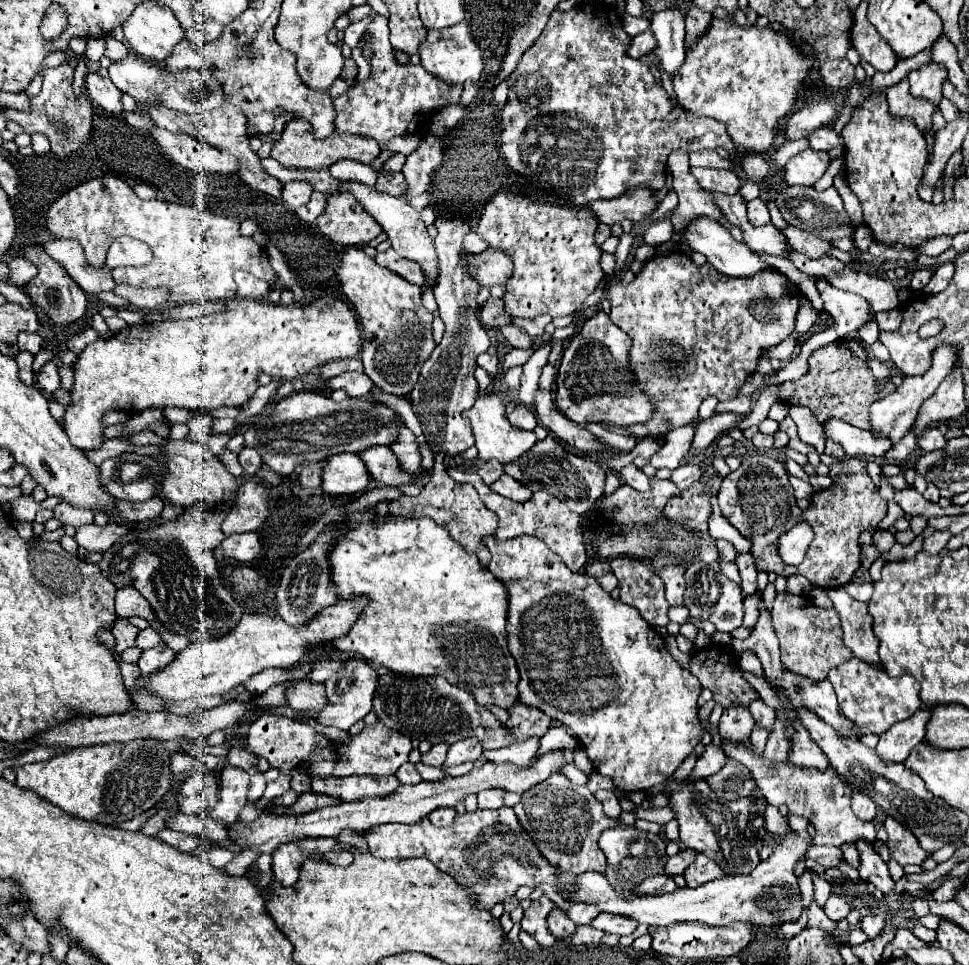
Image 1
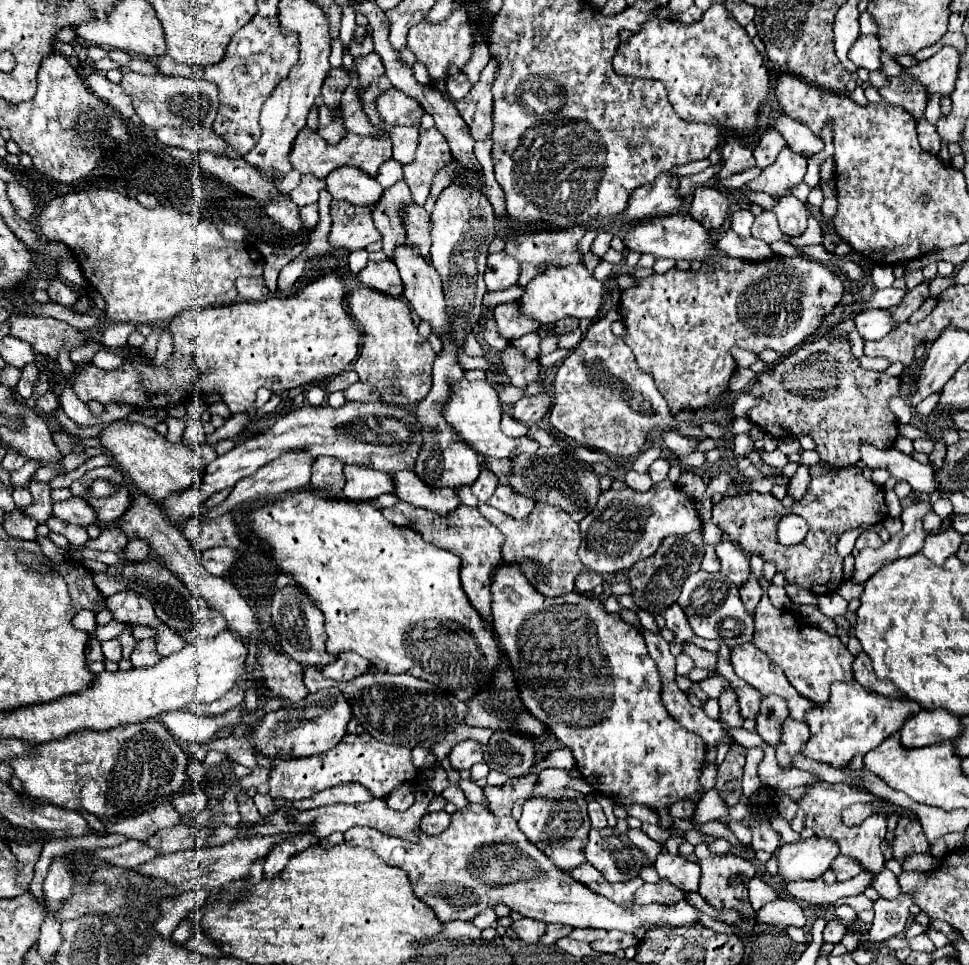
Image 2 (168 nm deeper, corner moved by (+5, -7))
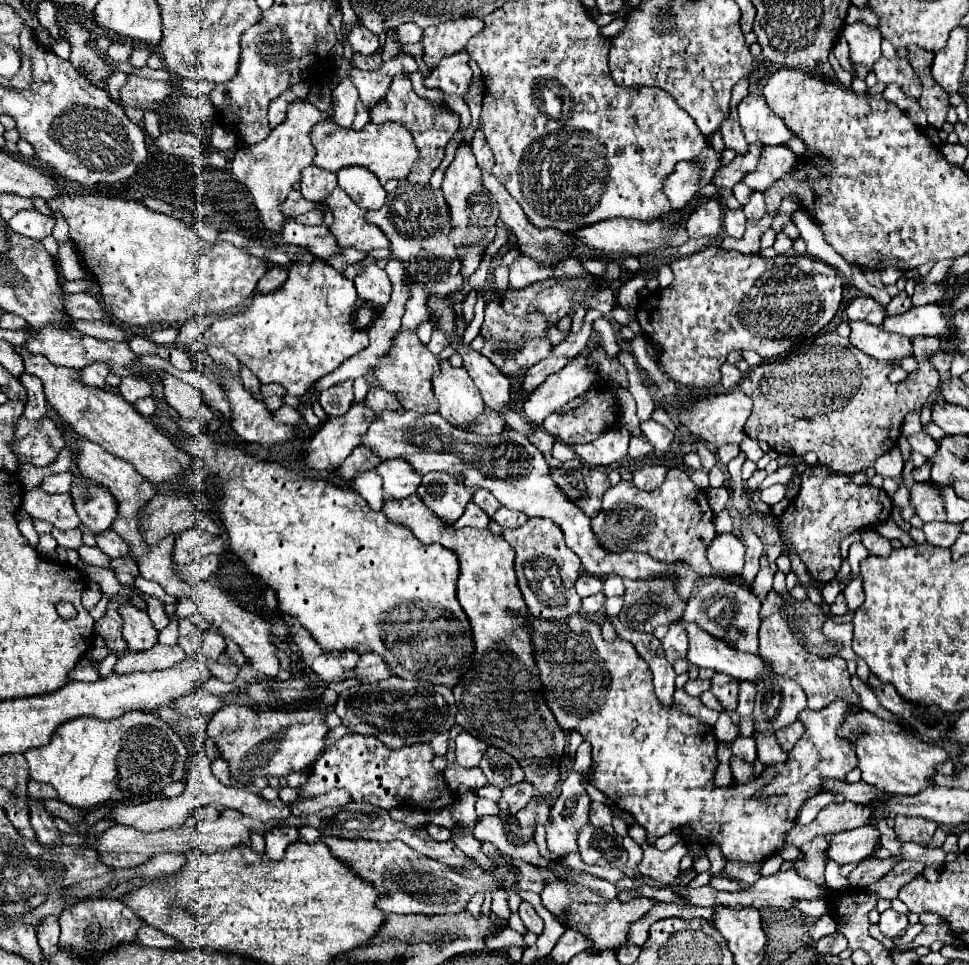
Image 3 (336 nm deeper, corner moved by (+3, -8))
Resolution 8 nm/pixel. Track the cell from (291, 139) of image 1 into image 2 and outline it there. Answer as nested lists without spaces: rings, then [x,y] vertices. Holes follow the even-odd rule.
[[[302,128],[300,130],[300,136],[296,138],[296,148],[292,150],[292,166],[300,172],[300,174],[308,174],[312,172],[314,176],[320,176],[320,178],[326,178],[332,170],[340,168],[340,166],[356,166],[360,170],[364,170],[366,174],[370,174],[372,178],[378,174],[378,168],[388,162],[392,158],[392,142],[390,142],[390,136],[384,134],[384,136],[358,136],[358,134],[352,134],[350,136],[344,136],[342,142],[338,144],[328,144],[324,138],[318,136],[318,132],[310,130],[310,128]]]

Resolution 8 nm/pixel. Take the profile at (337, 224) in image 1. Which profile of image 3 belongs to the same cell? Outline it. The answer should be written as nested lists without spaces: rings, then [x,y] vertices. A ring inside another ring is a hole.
[[[336,189],[330,193],[326,203],[332,207],[334,223],[330,225],[330,233],[336,237],[336,243],[340,247],[354,247],[360,251],[370,251],[370,249],[382,249],[388,247],[390,241],[378,229],[376,225],[370,225],[364,215],[366,211],[354,205],[342,189]]]

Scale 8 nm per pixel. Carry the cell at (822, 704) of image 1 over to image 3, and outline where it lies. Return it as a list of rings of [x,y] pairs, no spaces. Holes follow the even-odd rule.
[[[694,623],[682,625],[690,639],[688,659],[692,665],[710,667],[720,673],[732,675],[738,681],[746,679],[752,683],[758,683],[758,677],[766,675],[766,663],[758,655],[730,649],[722,639],[712,637]]]

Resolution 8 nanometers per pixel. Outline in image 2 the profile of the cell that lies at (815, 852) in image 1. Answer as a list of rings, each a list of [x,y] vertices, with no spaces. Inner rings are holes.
[[[838,856],[832,864],[832,870],[836,872],[836,878],[840,882],[846,882],[846,880],[858,876],[860,872],[864,872],[864,866],[852,856]]]

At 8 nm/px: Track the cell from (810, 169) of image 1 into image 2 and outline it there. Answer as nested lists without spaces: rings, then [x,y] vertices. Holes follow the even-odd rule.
[[[784,148],[776,162],[762,170],[762,174],[748,182],[754,192],[770,196],[786,196],[792,186],[798,186],[806,174],[806,158],[802,154]]]

